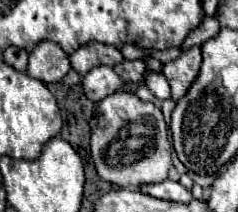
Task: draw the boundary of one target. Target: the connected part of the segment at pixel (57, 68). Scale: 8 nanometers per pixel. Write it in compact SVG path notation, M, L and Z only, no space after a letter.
M41 40L29 54L27 74L39 78L41 82L59 82L71 70L69 56L61 50L57 42Z

